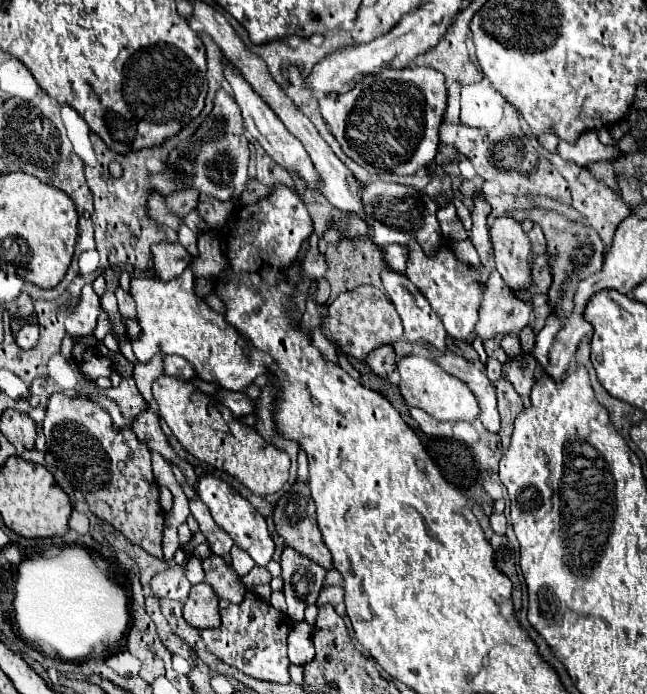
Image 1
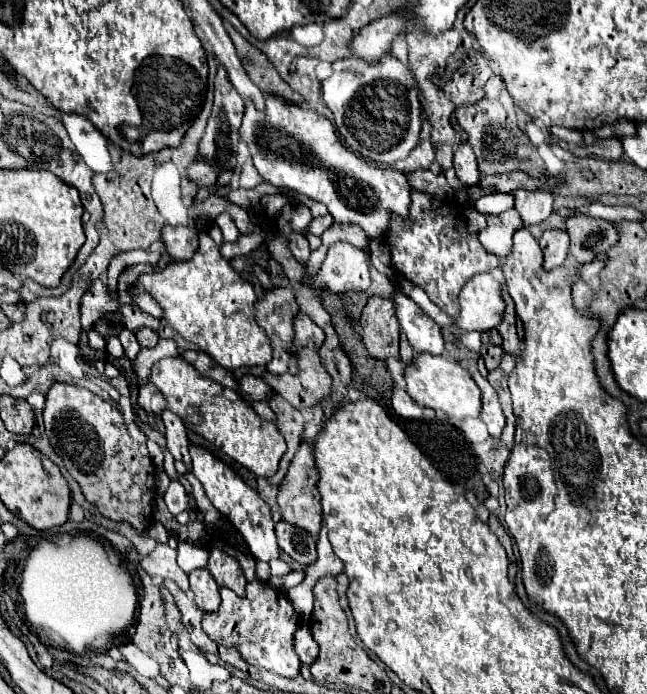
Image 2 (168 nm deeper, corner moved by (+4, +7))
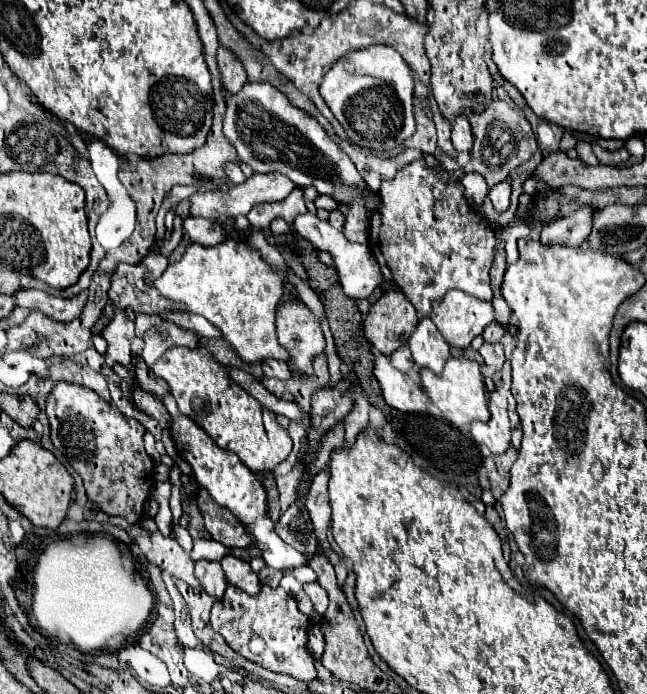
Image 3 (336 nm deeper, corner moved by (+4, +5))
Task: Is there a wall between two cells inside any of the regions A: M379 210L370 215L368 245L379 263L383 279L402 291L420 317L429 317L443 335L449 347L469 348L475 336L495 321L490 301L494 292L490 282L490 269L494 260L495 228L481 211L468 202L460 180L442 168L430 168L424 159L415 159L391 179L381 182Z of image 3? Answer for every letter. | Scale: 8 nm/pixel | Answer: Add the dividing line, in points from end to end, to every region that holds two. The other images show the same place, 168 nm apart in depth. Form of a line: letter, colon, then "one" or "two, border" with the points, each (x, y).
A: two, border (489, 302), (460, 289), (451, 288), (430, 305), (428, 316)

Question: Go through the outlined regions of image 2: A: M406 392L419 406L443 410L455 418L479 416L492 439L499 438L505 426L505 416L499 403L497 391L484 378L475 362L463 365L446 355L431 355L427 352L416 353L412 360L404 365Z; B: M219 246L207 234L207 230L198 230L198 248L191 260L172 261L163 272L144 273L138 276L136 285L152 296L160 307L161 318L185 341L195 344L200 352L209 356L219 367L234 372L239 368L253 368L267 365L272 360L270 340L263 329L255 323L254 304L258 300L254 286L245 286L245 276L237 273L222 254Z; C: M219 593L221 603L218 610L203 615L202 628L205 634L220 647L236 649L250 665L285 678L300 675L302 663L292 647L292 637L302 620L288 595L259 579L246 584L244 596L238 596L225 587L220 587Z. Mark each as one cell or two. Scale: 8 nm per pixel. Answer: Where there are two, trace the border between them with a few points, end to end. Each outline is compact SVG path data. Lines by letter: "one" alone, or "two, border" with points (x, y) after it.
A: two, border (465, 365), (470, 377), (480, 391), (481, 406), (479, 415)
B: one
C: one

